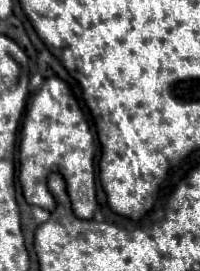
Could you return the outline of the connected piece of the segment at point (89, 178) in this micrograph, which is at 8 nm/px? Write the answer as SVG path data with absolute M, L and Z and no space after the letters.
M59 78L45 80L39 94L33 96L31 106L23 118L21 126L21 144L19 144L19 182L23 196L29 204L35 204L43 210L53 210L55 200L47 190L49 158L55 164L55 170L67 182L67 194L71 200L73 214L81 220L93 218L97 208L95 202L95 140L89 130L89 122L83 116L79 102L73 98L69 86Z

